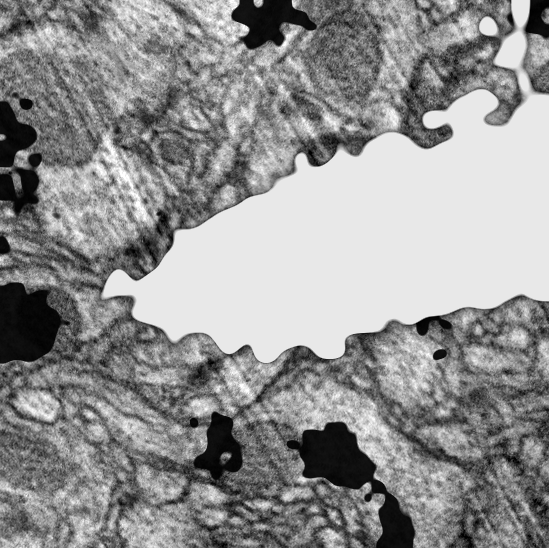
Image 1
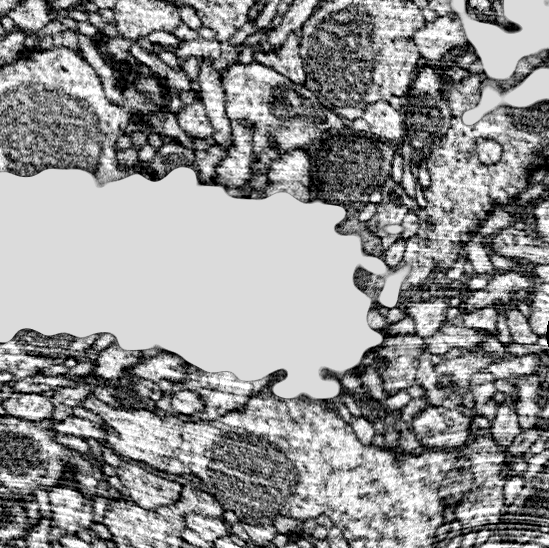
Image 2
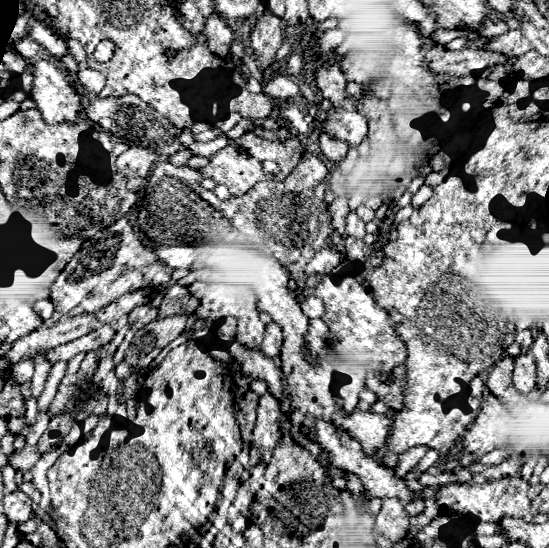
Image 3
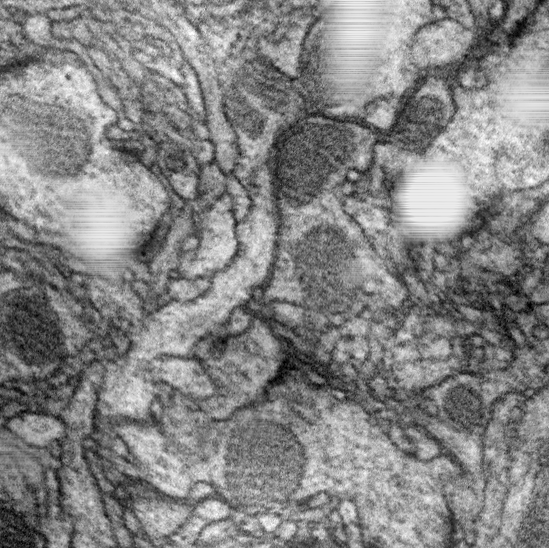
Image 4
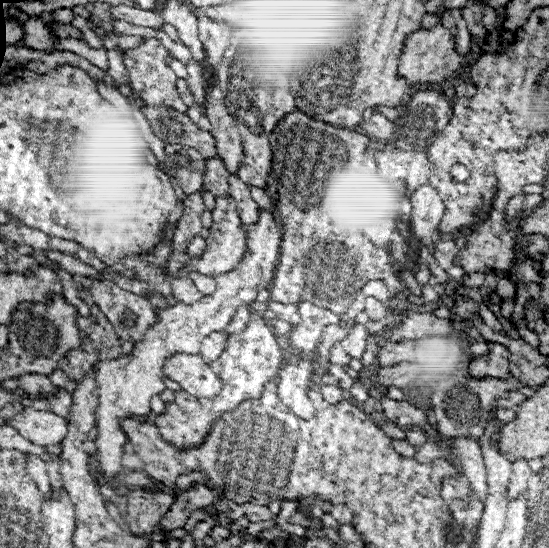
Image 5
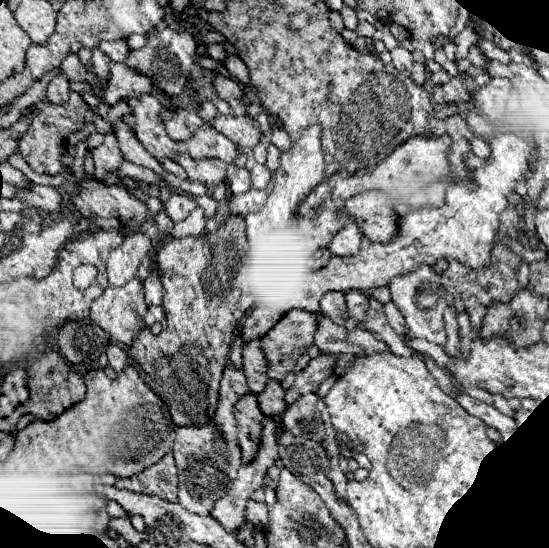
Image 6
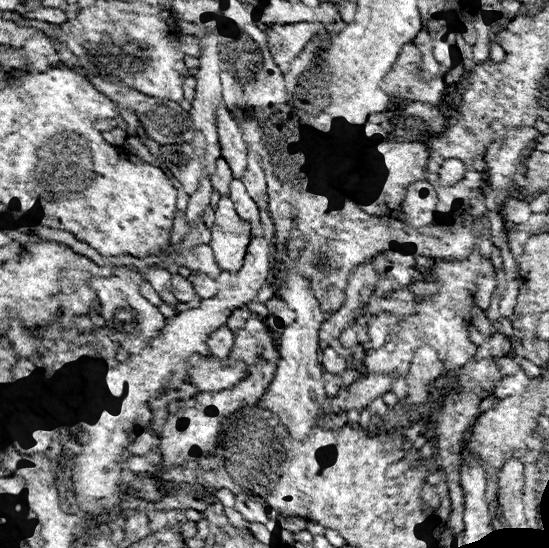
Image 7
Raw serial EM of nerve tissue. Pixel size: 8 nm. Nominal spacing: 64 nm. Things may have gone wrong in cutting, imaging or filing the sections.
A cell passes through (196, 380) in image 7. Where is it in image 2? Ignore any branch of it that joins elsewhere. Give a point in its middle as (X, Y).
(169, 368)

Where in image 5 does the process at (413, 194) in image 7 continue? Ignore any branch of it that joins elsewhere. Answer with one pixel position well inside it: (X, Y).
(428, 209)

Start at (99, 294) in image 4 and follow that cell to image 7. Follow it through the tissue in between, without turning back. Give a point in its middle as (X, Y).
(134, 321)

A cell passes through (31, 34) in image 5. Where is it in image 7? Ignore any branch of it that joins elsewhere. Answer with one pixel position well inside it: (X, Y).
(43, 56)

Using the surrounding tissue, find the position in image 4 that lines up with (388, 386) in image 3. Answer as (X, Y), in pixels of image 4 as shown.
(182, 408)

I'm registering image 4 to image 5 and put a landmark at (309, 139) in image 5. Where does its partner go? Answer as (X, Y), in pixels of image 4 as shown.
(307, 134)

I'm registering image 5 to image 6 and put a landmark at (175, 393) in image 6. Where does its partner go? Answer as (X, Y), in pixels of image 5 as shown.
(305, 139)

